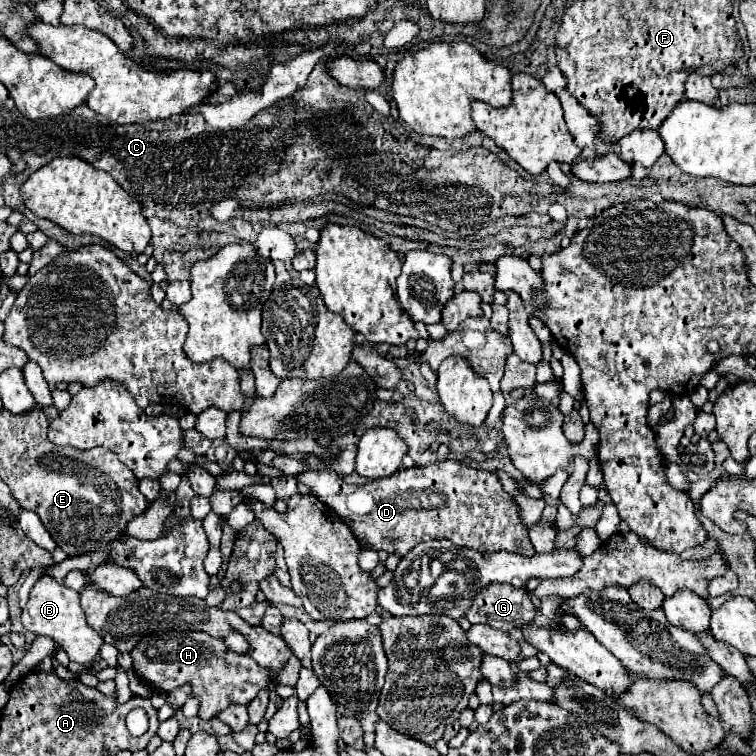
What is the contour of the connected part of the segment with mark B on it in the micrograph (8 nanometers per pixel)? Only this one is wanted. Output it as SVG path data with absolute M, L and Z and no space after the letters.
M42 576L34 584L30 592L30 600L22 610L22 626L36 636L52 638L56 646L60 646L68 654L70 662L78 662L78 664L90 664L102 646L100 634L94 634L94 630L90 630L90 626L86 624L86 616L80 608L78 592L72 588L60 586L50 576Z

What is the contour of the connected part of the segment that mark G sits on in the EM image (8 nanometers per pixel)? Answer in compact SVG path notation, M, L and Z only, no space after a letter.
M492 584L488 590L484 588L476 596L466 618L472 624L490 624L492 628L502 628L502 632L510 632L514 628L530 624L536 618L536 608L530 602L526 588L514 588L514 586L508 586L508 584Z

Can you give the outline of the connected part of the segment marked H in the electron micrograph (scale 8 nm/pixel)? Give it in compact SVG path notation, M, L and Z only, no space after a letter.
M182 632L154 640L144 638L134 646L130 656L134 660L132 668L138 678L156 690L170 694L178 686L190 684L192 694L200 700L198 716L202 720L212 720L234 704L248 706L260 690L266 690L270 682L276 682L276 674L260 668L248 654L236 654L224 644L224 640L202 632Z

